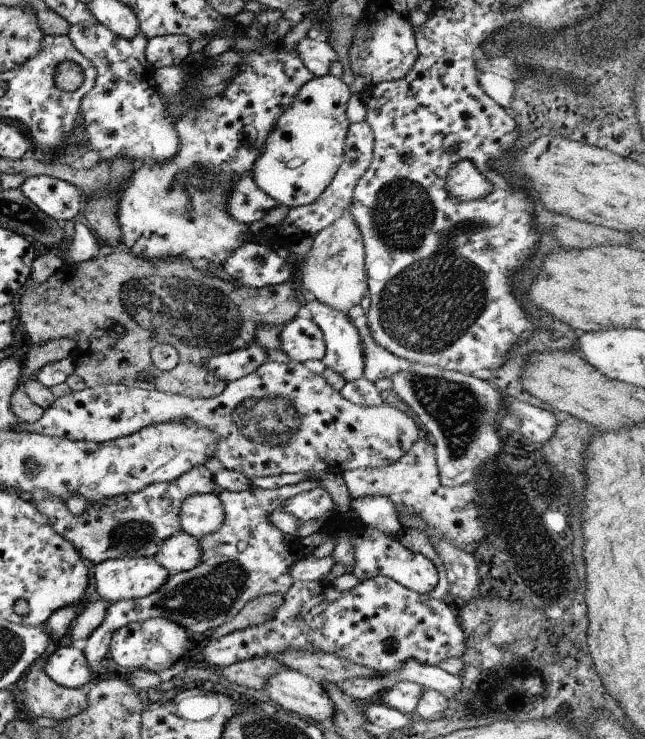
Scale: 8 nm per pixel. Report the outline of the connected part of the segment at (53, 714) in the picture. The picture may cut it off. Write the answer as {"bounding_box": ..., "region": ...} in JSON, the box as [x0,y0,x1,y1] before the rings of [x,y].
{"bounding_box":[15,662,89,721],"region":[[[33,662],[22,681],[15,687],[20,709],[31,717],[45,716],[57,721],[80,714],[89,705],[85,688],[60,686],[44,670],[44,665]]]}

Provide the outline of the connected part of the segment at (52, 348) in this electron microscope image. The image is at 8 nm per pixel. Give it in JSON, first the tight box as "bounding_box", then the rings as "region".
{"bounding_box":[21,337,76,380],"region":[[[70,337],[48,340],[40,345],[26,345],[21,353],[26,364],[21,367],[22,380],[29,378],[45,364],[71,356],[76,350],[76,341]]]}

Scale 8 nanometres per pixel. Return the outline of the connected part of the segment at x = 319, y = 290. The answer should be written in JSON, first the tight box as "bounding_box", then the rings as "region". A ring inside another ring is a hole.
{"bounding_box":[299,204,367,314],"region":[[[352,204],[344,209],[343,215],[329,227],[315,234],[310,252],[299,265],[302,286],[312,292],[316,300],[344,314],[347,314],[352,306],[360,304],[361,298],[367,292],[365,248],[351,208]]]}

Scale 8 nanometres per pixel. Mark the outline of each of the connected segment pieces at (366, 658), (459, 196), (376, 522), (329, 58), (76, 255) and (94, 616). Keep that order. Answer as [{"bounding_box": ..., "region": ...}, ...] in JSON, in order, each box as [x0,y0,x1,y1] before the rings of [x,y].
[{"bounding_box":[202,575,467,674],"region":[[[382,575],[360,581],[351,590],[344,592],[335,589],[334,583],[324,583],[324,580],[295,581],[285,592],[281,605],[270,620],[202,644],[205,658],[203,663],[209,667],[223,668],[238,661],[264,658],[267,654],[308,650],[330,653],[382,674],[399,671],[408,660],[434,667],[452,657],[462,658],[466,652],[467,636],[460,626],[456,608],[440,599],[428,598],[428,594],[418,594],[393,578]]]},{"bounding_box":[446,160,493,201],"region":[[[463,160],[450,167],[446,186],[449,195],[459,201],[483,199],[493,191],[492,181],[476,168],[474,160]]]},{"bounding_box":[352,497,402,537],"region":[[[359,497],[352,499],[352,508],[368,526],[387,533],[391,537],[400,536],[402,526],[397,517],[397,510],[389,497]]]},{"bounding_box":[295,37,339,77],"region":[[[305,37],[297,44],[295,49],[305,67],[314,77],[328,75],[332,64],[339,60],[330,43],[321,37],[313,40]]]},{"bounding_box":[60,222,102,264],"region":[[[82,222],[74,223],[74,235],[72,240],[60,249],[64,261],[68,264],[83,263],[84,261],[92,259],[92,257],[100,254],[102,248],[99,238],[91,231],[88,224]]]},{"bounding_box":[64,598,112,644],"region":[[[102,598],[86,603],[82,611],[75,618],[73,625],[71,625],[70,634],[65,638],[64,643],[70,644],[74,640],[88,638],[102,624],[107,608],[110,608],[112,603],[112,601]]]}]

